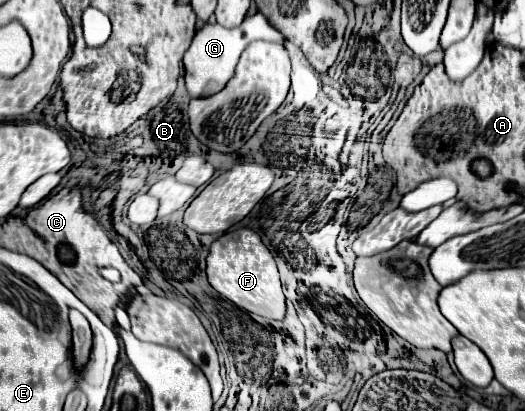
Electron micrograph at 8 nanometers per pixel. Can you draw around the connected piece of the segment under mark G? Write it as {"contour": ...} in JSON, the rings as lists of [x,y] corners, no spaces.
{"contour":[[[254,17],[244,19],[244,23],[240,27],[236,27],[236,29],[226,29],[226,27],[218,25],[218,23],[216,25],[208,25],[206,23],[196,33],[190,49],[184,53],[184,69],[186,69],[184,79],[186,79],[186,89],[188,89],[190,97],[192,99],[196,99],[196,97],[210,97],[210,95],[222,91],[224,85],[234,75],[234,69],[236,69],[240,53],[254,39],[268,39],[268,41],[274,41],[274,43],[276,41],[284,43],[284,37],[278,35],[278,31],[264,19],[254,19]]]}

